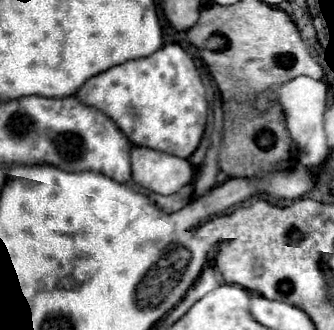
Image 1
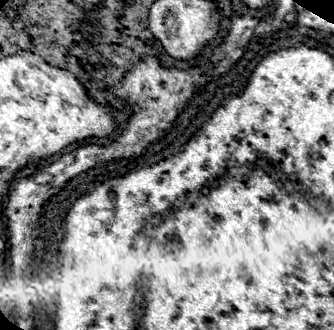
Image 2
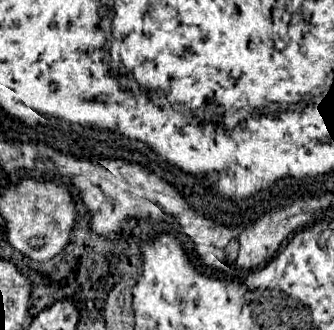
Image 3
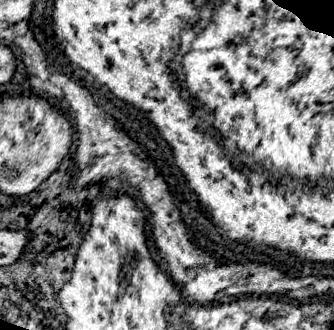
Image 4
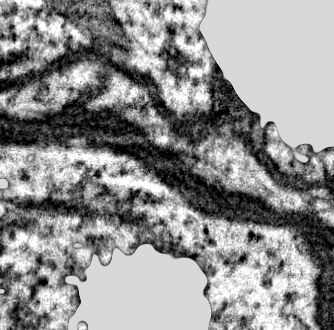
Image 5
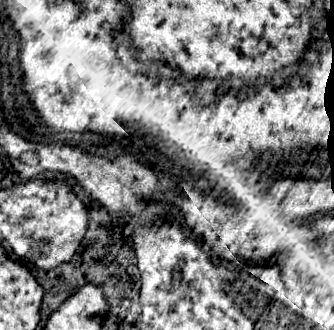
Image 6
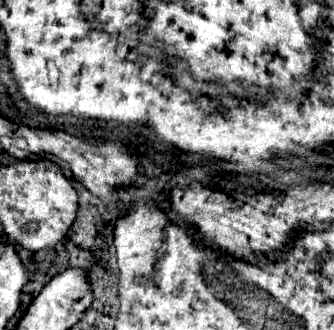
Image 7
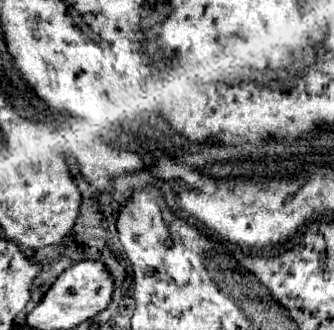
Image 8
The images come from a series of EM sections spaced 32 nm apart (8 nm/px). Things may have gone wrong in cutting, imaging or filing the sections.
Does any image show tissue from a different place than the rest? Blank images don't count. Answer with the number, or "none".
1

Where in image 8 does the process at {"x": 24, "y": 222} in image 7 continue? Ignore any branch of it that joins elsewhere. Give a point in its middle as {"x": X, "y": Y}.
{"x": 36, "y": 201}

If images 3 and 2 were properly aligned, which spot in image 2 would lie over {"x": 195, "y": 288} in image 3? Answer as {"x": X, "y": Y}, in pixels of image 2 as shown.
{"x": 64, "y": 135}

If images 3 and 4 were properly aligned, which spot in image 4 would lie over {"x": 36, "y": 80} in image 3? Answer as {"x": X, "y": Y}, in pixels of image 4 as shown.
{"x": 95, "y": 47}

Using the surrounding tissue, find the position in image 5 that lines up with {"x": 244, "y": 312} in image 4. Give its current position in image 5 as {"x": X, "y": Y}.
{"x": 32, "y": 56}

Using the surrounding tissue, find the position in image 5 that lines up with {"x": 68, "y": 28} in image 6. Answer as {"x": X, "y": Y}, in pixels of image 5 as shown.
{"x": 231, "y": 299}

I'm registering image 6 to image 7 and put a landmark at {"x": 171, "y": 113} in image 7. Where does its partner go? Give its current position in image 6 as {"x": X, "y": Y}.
{"x": 159, "y": 100}

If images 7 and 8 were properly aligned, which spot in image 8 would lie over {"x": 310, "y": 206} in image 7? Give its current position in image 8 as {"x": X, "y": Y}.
{"x": 326, "y": 201}

